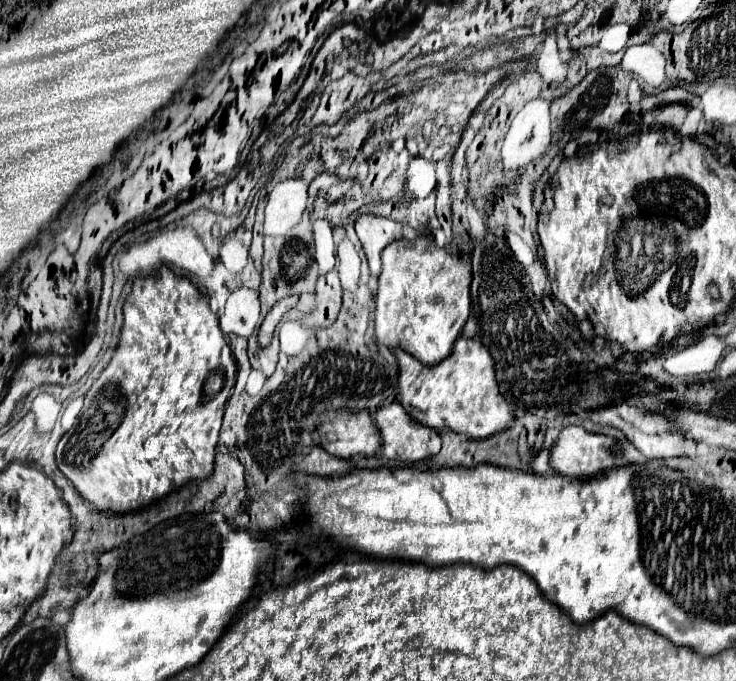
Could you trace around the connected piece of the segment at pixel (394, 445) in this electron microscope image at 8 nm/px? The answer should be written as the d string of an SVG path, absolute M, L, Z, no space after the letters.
M393 402L389 406L383 406L375 412L375 424L381 430L381 438L383 438L383 446L381 446L381 456L389 458L389 460L399 460L399 462L417 462L417 460L427 460L431 456L435 456L441 448L441 436L439 430L433 430L429 426L419 424L417 420L409 418L409 412L405 412L405 408L401 406L401 402Z

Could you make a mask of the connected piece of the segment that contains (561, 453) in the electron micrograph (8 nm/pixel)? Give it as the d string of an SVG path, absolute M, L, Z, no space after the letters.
M571 426L571 428L563 428L559 432L559 436L555 438L553 446L551 446L551 468L553 472L561 474L561 476L593 476L597 472L603 472L605 468L613 468L619 458L621 458L621 446L617 446L617 452L613 446L605 444L605 436L603 434L593 434L587 432L581 426Z

